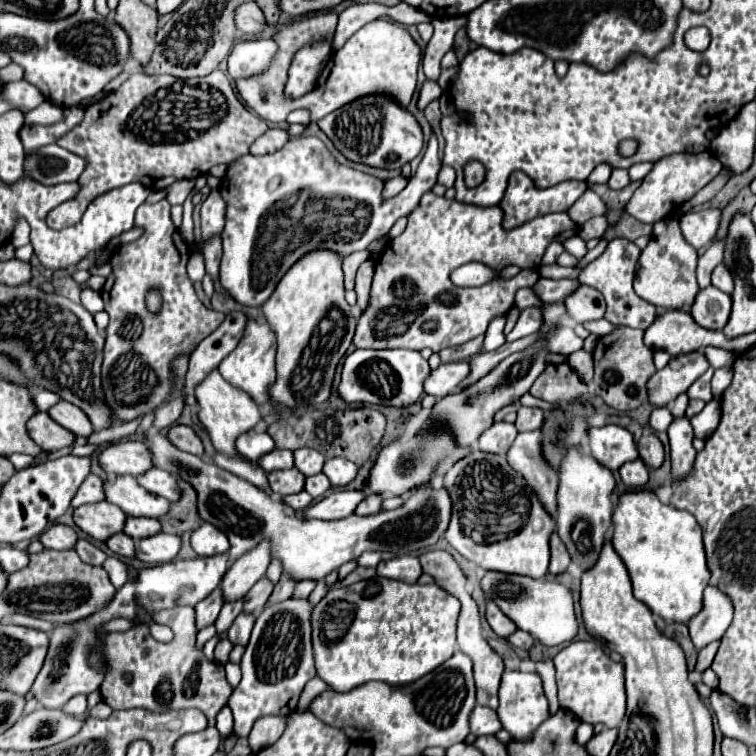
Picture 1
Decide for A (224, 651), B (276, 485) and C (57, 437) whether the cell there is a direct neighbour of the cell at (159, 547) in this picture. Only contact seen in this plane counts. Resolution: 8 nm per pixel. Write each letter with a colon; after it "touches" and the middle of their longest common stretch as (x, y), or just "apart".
A: apart
B: apart
C: apart

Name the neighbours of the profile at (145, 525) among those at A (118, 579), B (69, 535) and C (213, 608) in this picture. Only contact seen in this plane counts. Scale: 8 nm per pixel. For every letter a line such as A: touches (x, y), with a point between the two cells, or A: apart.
A: apart
B: apart
C: apart

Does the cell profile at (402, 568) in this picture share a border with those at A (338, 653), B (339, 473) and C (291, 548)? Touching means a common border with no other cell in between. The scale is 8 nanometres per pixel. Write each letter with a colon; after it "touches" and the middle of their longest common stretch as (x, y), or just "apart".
A: touches (396, 579)
B: apart
C: touches (403, 554)

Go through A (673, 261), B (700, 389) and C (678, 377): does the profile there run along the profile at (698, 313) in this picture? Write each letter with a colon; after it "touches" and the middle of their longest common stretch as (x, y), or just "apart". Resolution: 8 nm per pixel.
A: touches (693, 300)
B: apart
C: apart

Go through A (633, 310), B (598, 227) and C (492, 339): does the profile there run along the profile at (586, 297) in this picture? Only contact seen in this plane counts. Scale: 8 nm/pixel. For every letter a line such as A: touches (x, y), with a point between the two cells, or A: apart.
A: touches (601, 295)
B: apart
C: apart

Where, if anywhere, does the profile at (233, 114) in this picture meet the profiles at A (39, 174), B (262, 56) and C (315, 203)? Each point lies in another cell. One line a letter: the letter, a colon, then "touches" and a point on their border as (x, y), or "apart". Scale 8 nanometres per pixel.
A: touches (77, 155)
B: touches (228, 75)
C: touches (237, 158)

